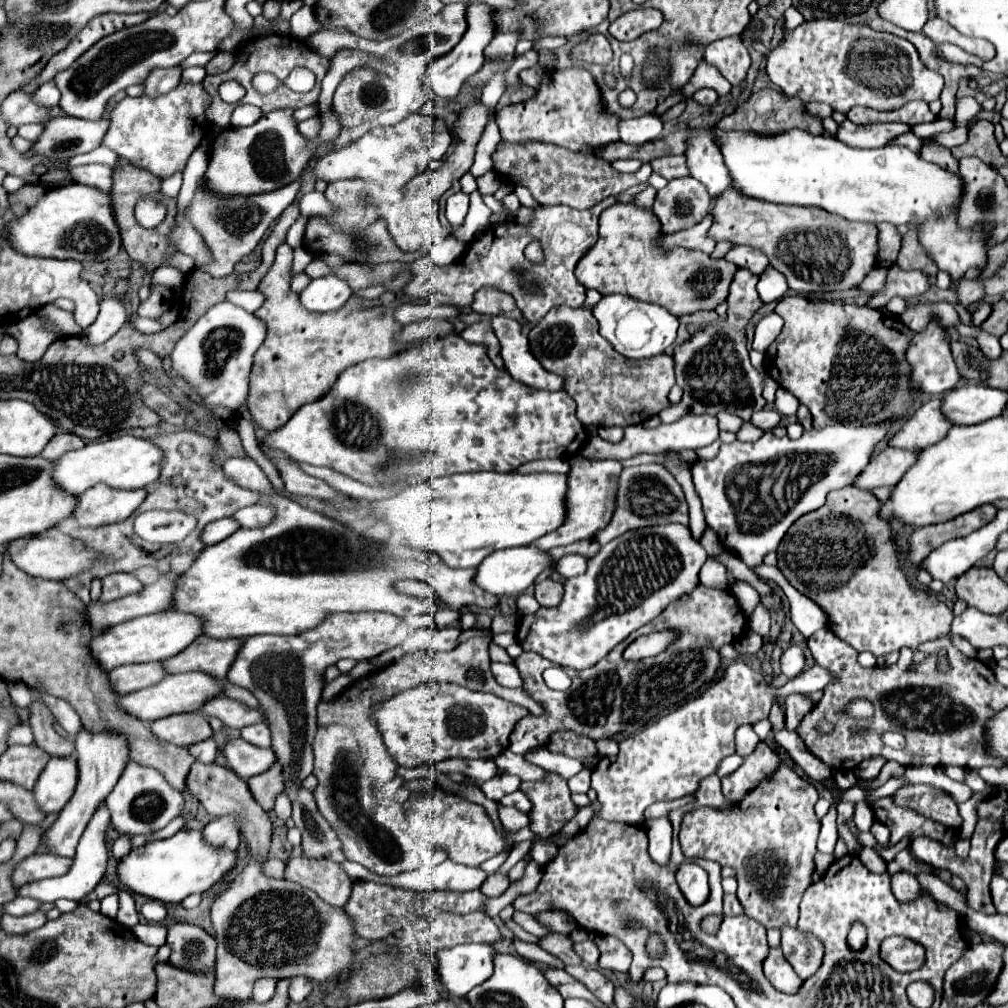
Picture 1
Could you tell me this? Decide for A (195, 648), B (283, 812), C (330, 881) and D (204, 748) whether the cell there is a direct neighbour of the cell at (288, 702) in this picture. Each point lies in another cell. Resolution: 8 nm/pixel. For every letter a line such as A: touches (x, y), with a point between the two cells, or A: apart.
A: touches (234, 659)
B: touches (290, 802)
C: touches (313, 858)
D: apart

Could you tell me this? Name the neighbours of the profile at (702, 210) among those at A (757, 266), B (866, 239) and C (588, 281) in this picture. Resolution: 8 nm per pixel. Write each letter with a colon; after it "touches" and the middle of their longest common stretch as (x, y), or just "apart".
A: apart
B: touches (710, 206)
C: touches (657, 221)

